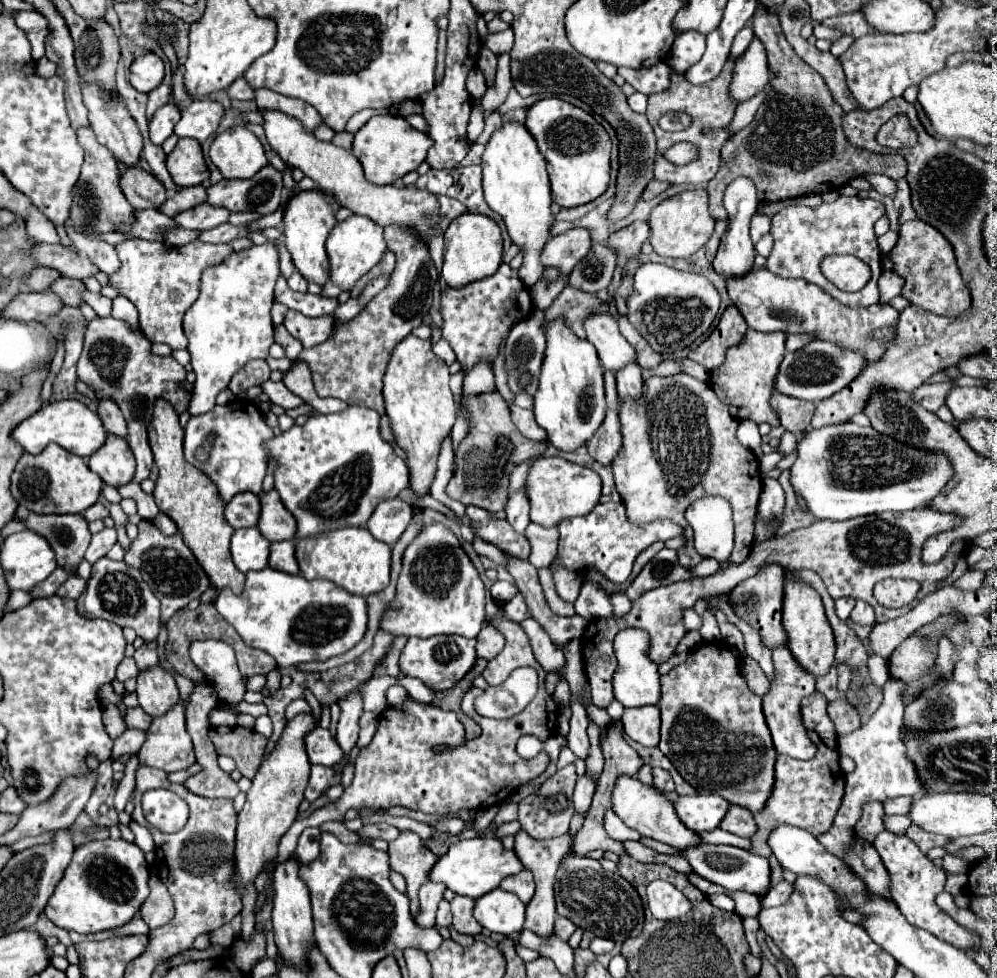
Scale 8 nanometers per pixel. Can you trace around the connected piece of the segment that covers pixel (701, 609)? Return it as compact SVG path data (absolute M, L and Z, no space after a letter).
M699 599L693 608L702 617L702 627L700 627L702 641L704 643L718 643L720 631L718 631L718 623L714 619L714 611L704 603L703 599Z

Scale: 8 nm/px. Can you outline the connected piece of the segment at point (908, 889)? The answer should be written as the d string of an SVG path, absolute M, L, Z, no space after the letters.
M882 831L874 843L876 851L882 857L882 863L888 871L890 877L890 893L892 893L892 901L896 903L896 907L902 911L902 915L916 927L922 927L926 931L930 931L932 935L936 935L938 939L962 949L968 955L974 955L976 947L980 945L980 937L958 925L950 915L946 915L938 905L936 905L936 895L944 891L944 883L946 883L946 873L944 869L938 869L924 853L920 853L920 849L906 837L906 835L894 835L890 831Z

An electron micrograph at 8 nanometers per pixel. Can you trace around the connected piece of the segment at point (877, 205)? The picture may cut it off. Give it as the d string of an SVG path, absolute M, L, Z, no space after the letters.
M840 195L834 203L822 203L812 209L806 205L794 205L782 209L782 213L772 217L770 235L774 237L774 249L768 257L768 269L780 277L802 277L836 297L836 287L830 283L822 271L820 261L830 253L854 255L862 259L872 269L872 277L866 287L858 293L840 293L842 303L878 303L878 277L882 273L882 253L876 243L874 223L884 215L884 205L874 199L844 197Z

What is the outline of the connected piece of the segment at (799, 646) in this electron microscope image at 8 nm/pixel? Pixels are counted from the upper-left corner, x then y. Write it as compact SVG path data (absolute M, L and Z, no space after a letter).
M786 571L786 585L784 585L784 609L782 609L782 623L788 633L788 649L794 655L796 663L808 671L814 677L824 677L832 663L834 663L834 653L836 653L836 641L832 627L826 619L824 605L820 595L810 587L798 583L788 571Z

